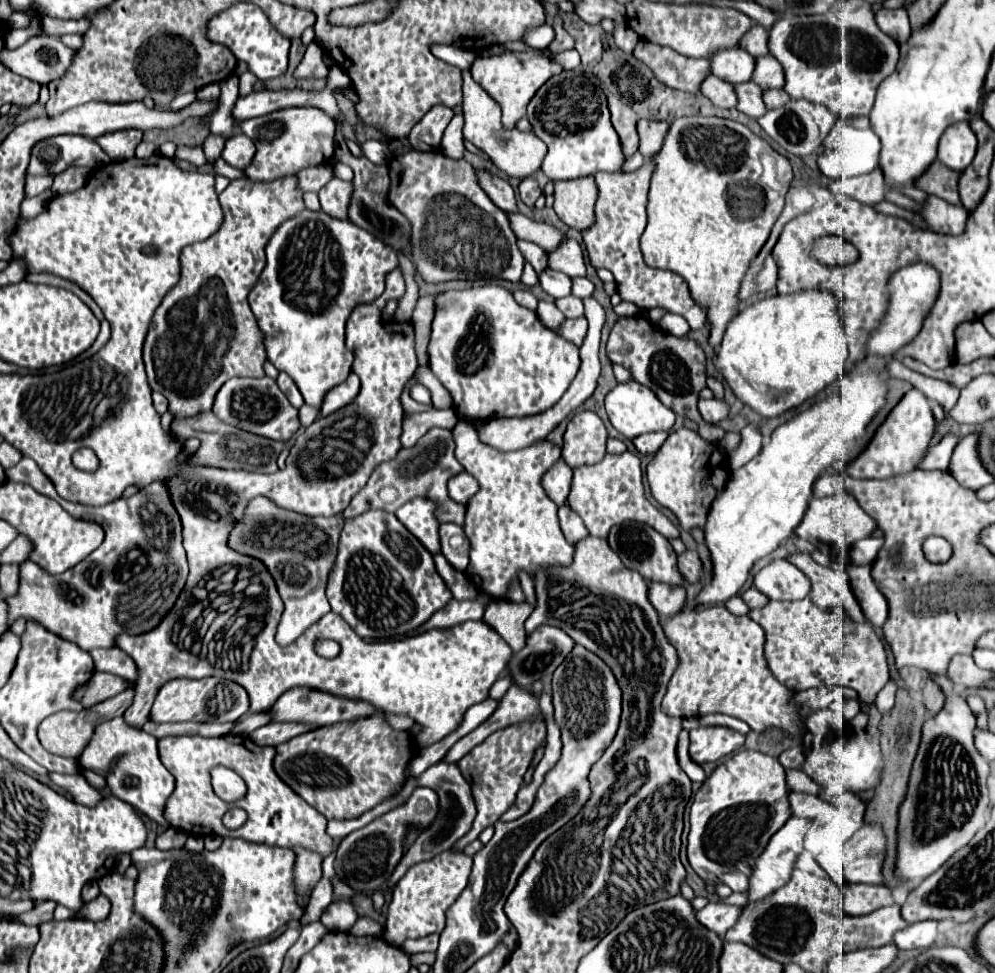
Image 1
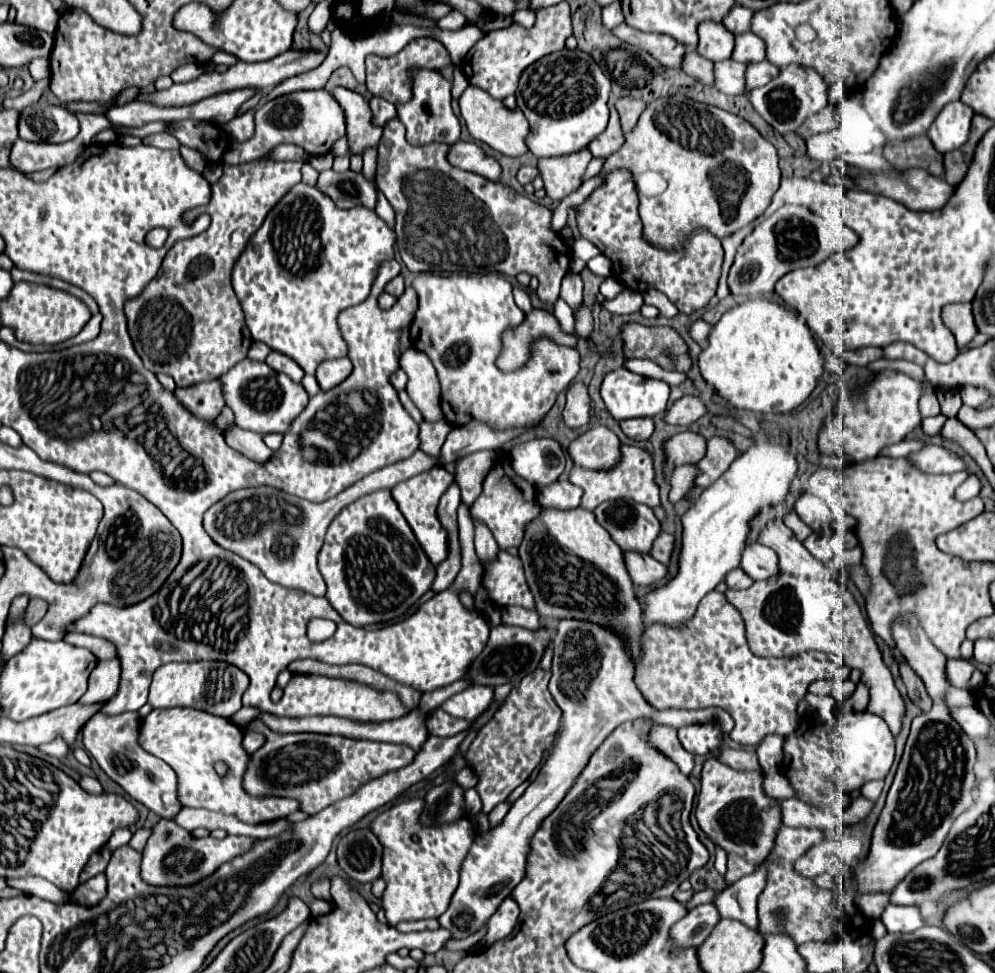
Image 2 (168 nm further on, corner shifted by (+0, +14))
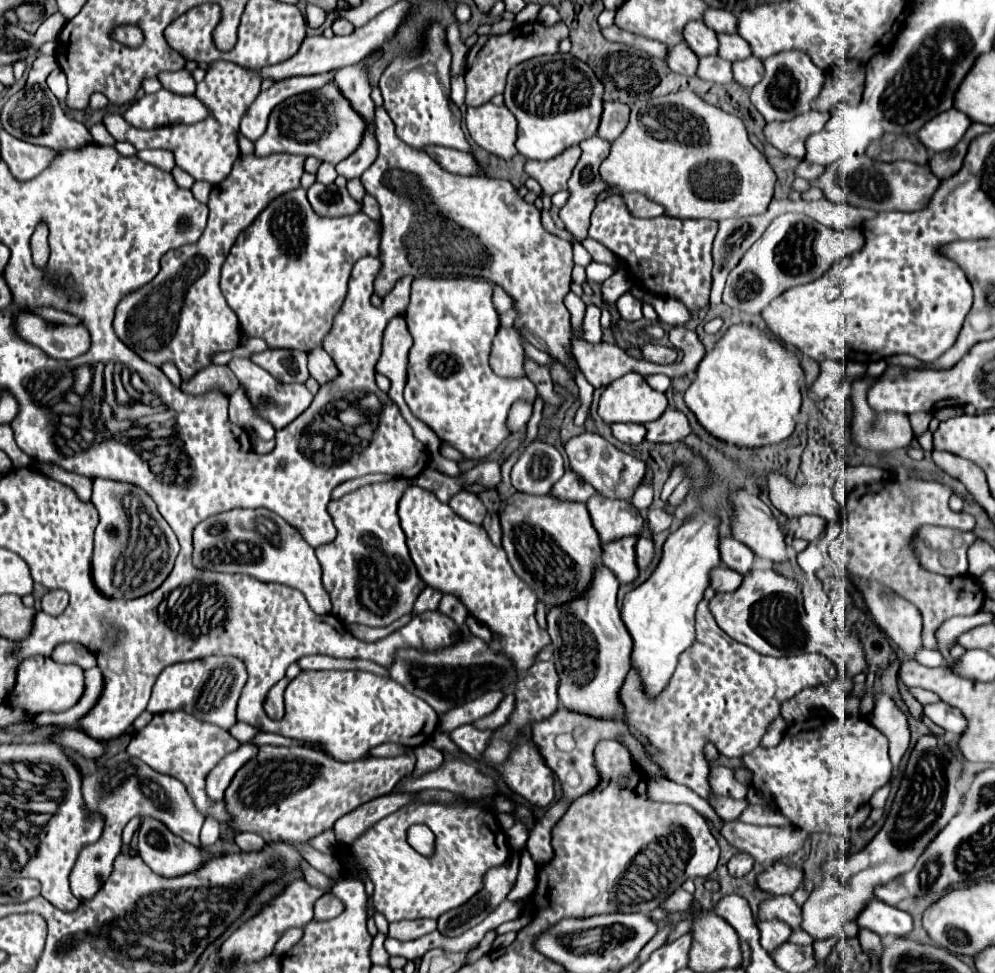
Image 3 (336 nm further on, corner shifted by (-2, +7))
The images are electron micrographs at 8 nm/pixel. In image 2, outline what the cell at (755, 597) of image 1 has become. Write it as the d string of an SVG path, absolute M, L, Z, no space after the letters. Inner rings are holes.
M735 569L727 575L725 583L729 585L729 589L747 589L749 585L753 585L753 579L743 569Z

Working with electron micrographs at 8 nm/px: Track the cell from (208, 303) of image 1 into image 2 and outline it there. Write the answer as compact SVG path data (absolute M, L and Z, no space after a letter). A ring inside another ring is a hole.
M265 159L223 167L223 177L219 179L219 183L211 185L213 197L207 205L207 213L211 215L209 229L195 237L177 241L167 253L157 277L145 287L145 291L137 299L131 299L129 305L125 305L125 315L135 351L139 353L143 365L149 371L171 375L177 387L189 387L217 379L227 369L237 365L237 361L243 361L247 357L253 339L247 331L241 303L233 293L233 265L237 263L237 257L241 257L241 249L245 249L249 237L253 237L253 233L261 227L261 221L265 221L267 213L273 209L273 205L277 205L277 201L281 201L281 197L291 187L301 183L301 167L303 161L273 163Z

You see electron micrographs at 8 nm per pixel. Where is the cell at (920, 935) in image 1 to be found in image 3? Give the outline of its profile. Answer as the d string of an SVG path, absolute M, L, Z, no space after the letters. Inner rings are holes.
M871 900L871 904L867 904L867 908L863 912L859 912L857 916L857 924L861 928L873 930L879 936L907 936L913 930L913 920L907 912L883 904L881 900Z

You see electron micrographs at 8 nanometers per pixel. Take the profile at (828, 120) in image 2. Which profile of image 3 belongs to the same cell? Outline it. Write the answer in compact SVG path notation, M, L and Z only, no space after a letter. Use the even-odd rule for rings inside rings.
M813 110L803 116L795 116L795 120L765 124L763 134L765 140L777 150L781 150L785 156L803 160L807 136L823 130L827 120L829 120L829 112Z

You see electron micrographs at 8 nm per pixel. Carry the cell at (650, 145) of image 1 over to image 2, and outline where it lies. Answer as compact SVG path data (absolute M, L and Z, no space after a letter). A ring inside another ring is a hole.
M617 99L615 107L619 111L621 117L621 127L625 133L631 133L631 129L637 127L637 121L641 117L641 113L645 111L645 103L637 101L637 99Z

